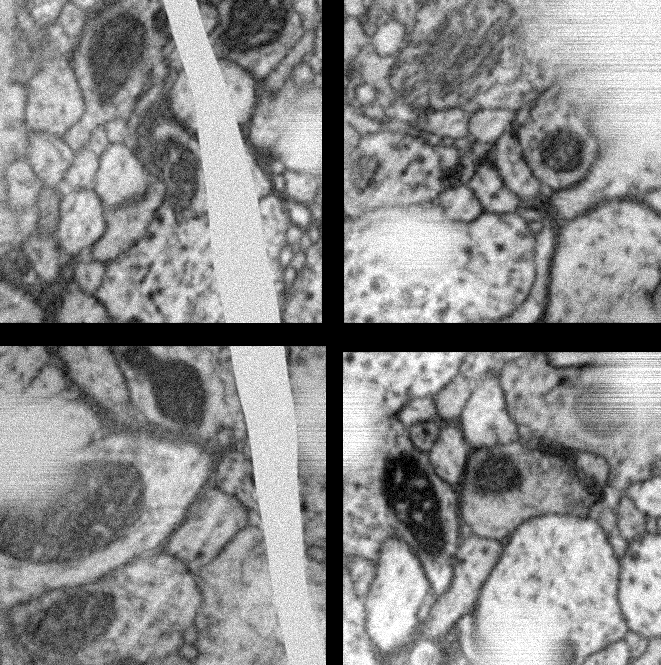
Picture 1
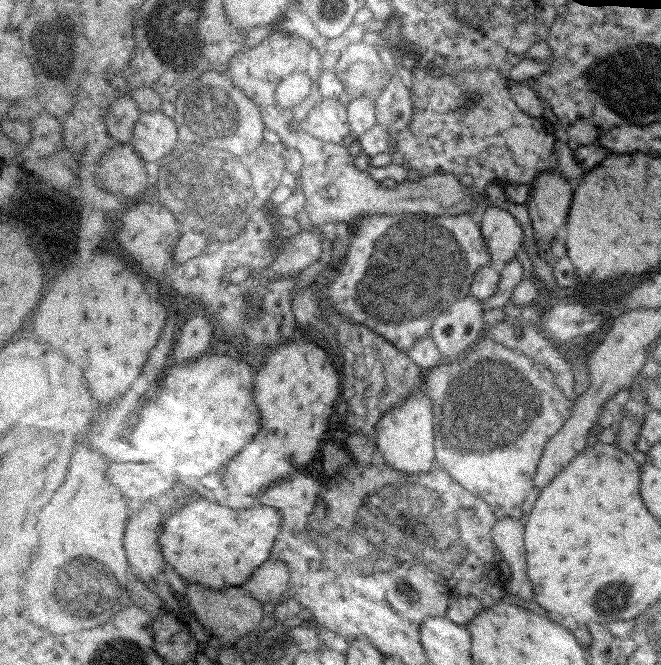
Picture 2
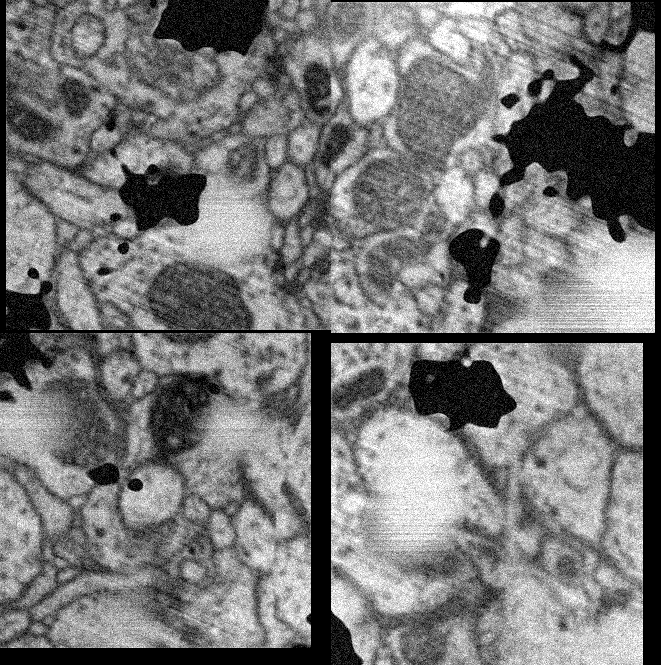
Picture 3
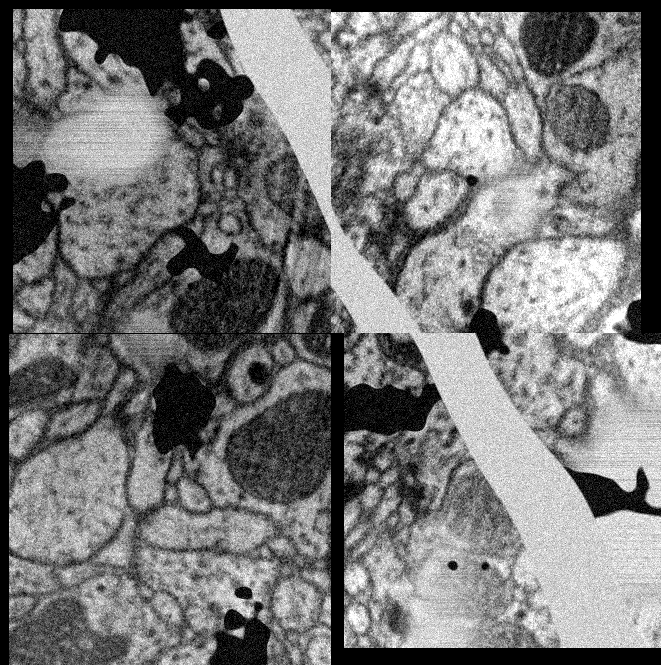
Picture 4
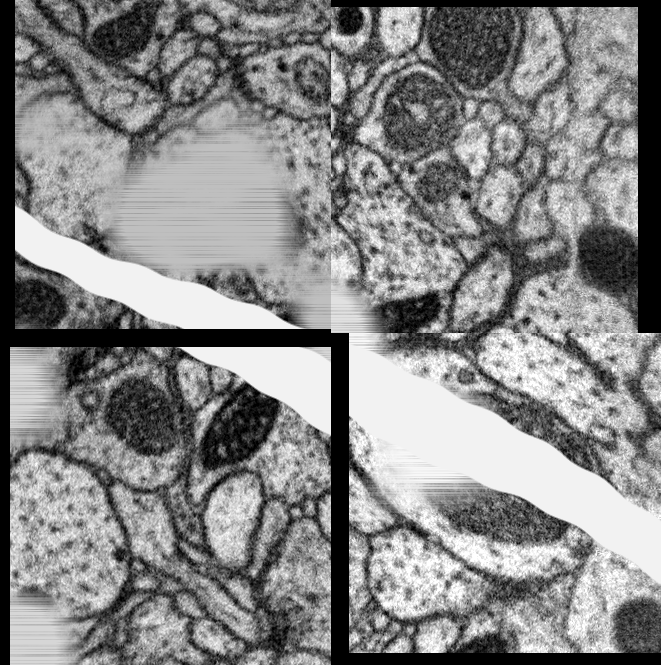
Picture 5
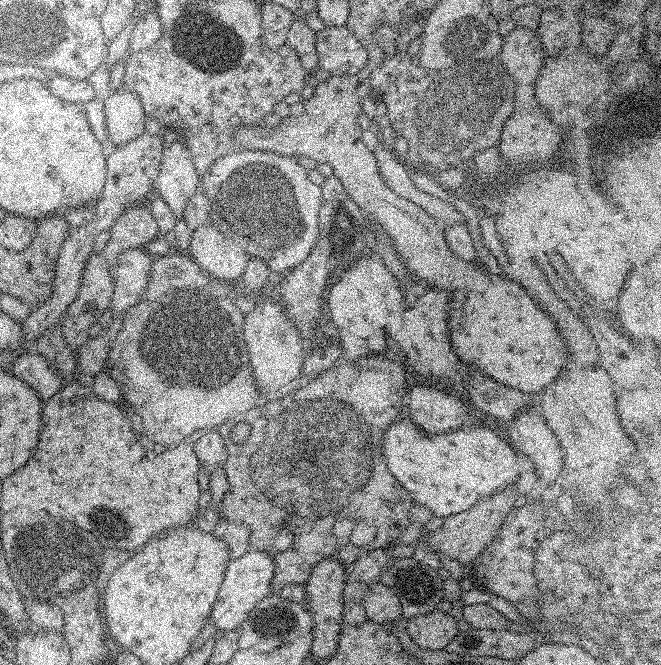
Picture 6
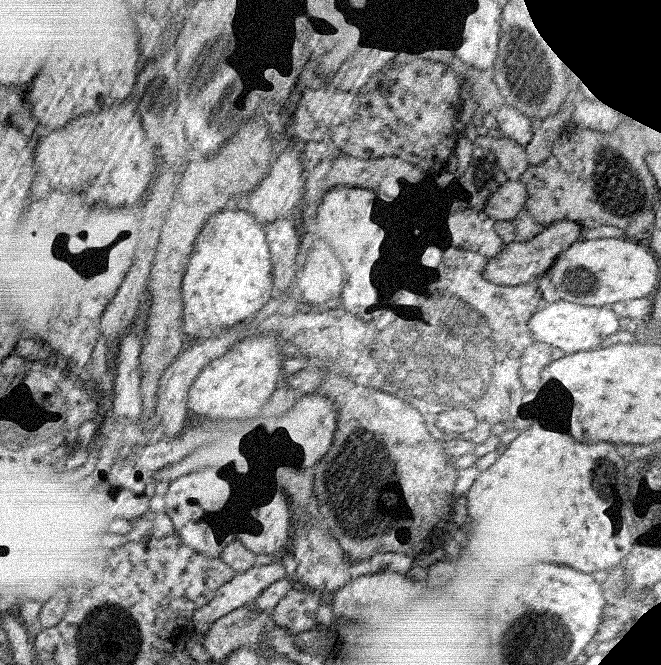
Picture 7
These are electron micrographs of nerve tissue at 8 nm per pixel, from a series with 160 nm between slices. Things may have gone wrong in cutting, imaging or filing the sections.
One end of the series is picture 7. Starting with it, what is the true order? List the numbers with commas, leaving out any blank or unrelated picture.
7, 6, 2, 4, 3, 5, 1

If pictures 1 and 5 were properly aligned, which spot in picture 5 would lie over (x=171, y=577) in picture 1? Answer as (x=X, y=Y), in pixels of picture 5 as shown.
(x=394, y=556)

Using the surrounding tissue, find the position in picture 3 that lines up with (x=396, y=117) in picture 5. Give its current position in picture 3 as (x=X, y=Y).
(x=353, y=206)

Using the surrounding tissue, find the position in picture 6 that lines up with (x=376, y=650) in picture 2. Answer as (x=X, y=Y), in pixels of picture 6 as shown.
(x=303, y=590)

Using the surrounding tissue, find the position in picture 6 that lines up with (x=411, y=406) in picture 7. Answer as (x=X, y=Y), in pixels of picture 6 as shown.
(x=281, y=403)

